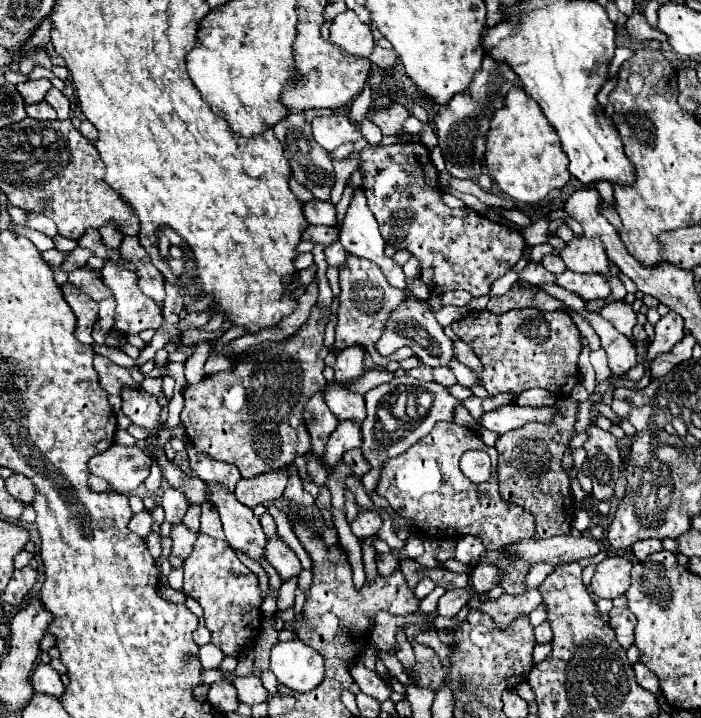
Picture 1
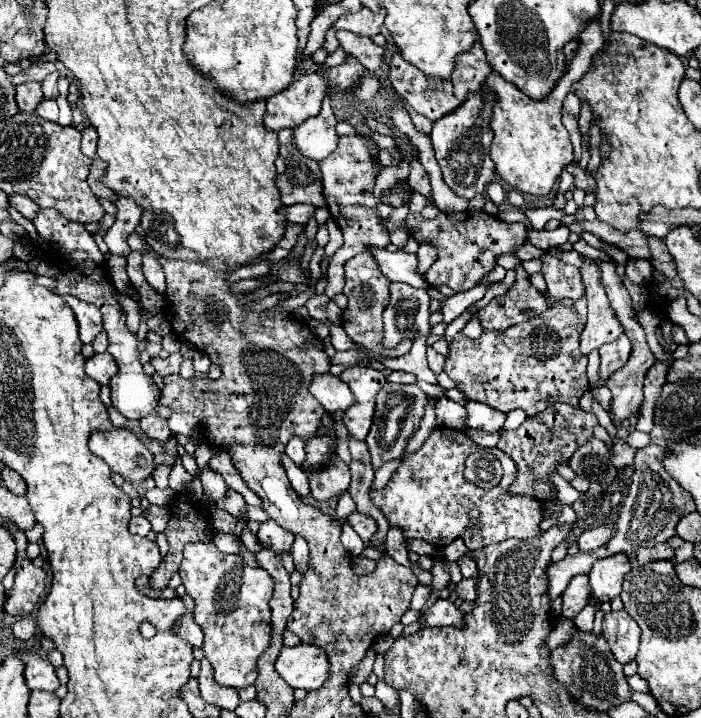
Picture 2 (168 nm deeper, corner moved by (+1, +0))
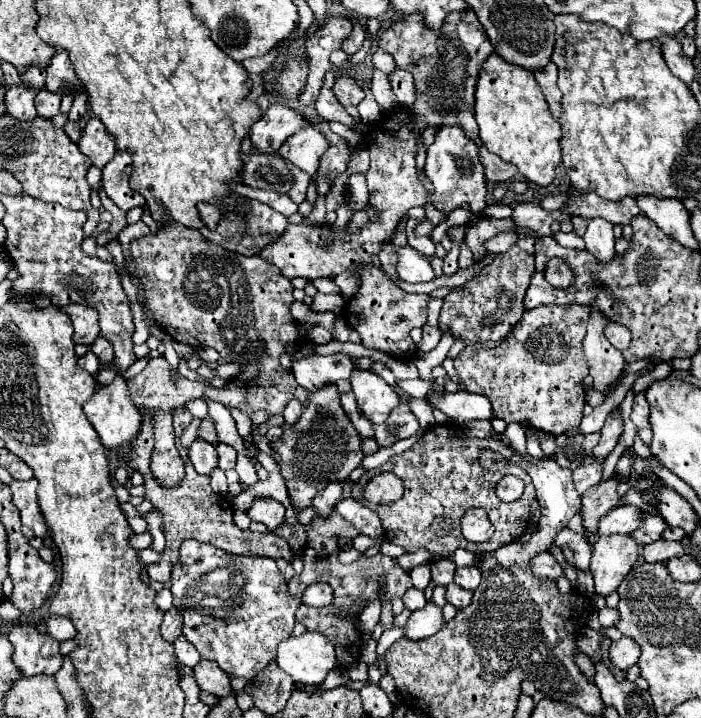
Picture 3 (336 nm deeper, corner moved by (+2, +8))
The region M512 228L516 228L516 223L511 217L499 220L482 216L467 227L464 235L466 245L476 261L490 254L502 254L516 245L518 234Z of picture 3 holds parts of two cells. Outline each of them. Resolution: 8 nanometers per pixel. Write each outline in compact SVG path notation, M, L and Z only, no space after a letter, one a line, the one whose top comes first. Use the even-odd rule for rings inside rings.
M482 216L477 221L473 221L470 227L467 227L464 235L466 245L473 252L475 260L479 261L485 252L484 243L492 239L492 236L496 234L512 231L512 228L516 228L516 223L511 217L499 220L493 217Z
M508 231L492 236L492 239L484 243L485 252L482 258L490 254L502 254L502 252L511 248L511 246L516 245L517 239L518 234L515 231Z

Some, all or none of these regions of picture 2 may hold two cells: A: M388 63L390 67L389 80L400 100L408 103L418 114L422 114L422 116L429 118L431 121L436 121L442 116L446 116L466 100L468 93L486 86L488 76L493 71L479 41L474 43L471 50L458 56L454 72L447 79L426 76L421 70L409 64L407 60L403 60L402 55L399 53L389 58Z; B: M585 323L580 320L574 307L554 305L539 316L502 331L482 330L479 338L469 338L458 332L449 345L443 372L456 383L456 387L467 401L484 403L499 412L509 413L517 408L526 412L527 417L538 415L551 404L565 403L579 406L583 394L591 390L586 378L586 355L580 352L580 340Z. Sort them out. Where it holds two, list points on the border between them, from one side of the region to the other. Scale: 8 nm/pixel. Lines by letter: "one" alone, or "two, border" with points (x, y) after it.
A: one
B: one

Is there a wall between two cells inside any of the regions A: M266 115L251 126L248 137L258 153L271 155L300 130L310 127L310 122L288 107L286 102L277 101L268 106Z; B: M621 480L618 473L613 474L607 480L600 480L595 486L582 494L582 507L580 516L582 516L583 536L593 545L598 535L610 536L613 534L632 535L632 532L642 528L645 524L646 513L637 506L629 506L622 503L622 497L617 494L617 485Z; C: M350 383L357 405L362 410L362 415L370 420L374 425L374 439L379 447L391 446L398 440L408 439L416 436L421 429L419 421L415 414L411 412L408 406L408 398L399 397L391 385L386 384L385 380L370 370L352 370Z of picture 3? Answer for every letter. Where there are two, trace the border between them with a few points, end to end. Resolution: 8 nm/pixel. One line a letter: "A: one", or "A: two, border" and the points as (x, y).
A: one
B: two, border (622, 504), (613, 507), (597, 523), (598, 534)
C: two, border (400, 397), (399, 403), (384, 421), (374, 425)

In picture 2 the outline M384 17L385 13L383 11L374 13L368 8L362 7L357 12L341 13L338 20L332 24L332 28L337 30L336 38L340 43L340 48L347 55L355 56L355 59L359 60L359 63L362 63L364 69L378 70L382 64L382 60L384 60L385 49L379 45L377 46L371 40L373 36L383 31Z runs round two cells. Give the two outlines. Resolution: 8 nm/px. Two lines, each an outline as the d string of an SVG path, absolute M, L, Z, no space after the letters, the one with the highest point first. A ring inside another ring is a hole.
M362 7L357 12L341 13L338 20L332 24L332 28L372 39L373 36L383 31L384 17L383 11L374 13L368 8Z
M346 30L336 31L336 38L344 53L355 56L364 69L378 70L380 68L385 49L377 46L370 38L358 36Z

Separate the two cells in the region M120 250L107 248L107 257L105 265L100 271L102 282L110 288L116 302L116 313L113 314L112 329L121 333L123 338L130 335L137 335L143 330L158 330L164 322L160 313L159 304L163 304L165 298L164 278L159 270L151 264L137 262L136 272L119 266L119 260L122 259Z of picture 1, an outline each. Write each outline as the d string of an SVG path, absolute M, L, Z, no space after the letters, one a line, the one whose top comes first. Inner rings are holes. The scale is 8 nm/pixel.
M107 248L107 257L105 265L100 271L102 282L110 288L116 302L116 313L113 314L112 329L121 333L123 338L130 335L137 335L143 330L158 330L164 322L159 306L152 298L141 292L138 286L138 275L136 272L128 270L123 266L119 266L119 260L122 259L120 250Z
M137 262L136 275L138 275L138 286L143 294L152 298L158 305L163 304L165 298L164 278L159 270L151 264Z

